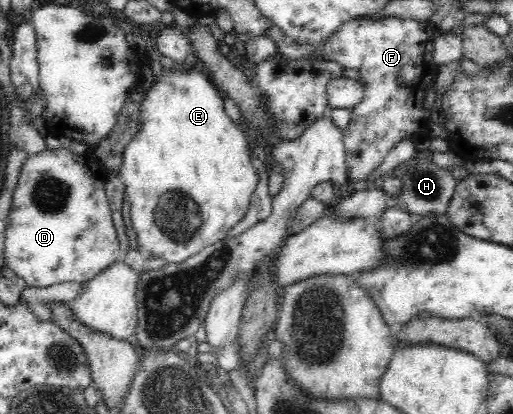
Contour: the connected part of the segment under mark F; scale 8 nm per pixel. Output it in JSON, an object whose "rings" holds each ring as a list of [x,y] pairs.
{"rings":[[[394,17],[351,19],[340,25],[321,47],[299,45],[289,40],[276,25],[266,31],[266,36],[276,45],[276,51],[289,59],[319,57],[322,61],[336,62],[344,69],[359,71],[364,96],[352,109],[351,123],[342,133],[347,179],[352,187],[363,186],[399,141],[411,140],[415,144],[429,137],[432,111],[426,111],[424,104],[426,86],[436,83],[439,65],[433,59],[433,41],[439,33],[429,21]]]}

